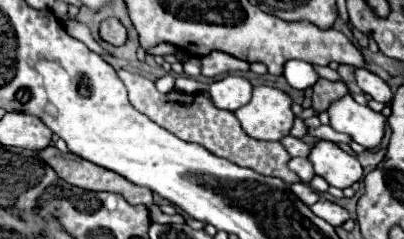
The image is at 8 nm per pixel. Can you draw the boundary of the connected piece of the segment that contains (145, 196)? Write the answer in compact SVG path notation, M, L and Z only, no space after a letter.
M46 146L38 156L54 168L54 172L68 184L84 188L84 190L108 190L122 194L130 204L152 204L152 192L148 188L130 184L124 176L118 176L116 172L110 172L106 168L98 168L96 164L90 164L88 160L82 160L80 156L74 156L72 152L60 154L56 146Z

